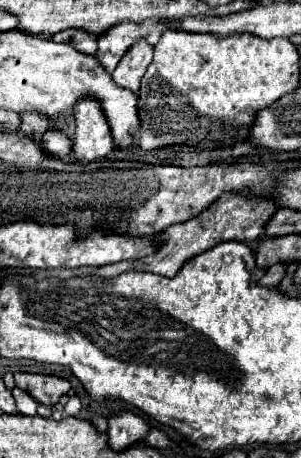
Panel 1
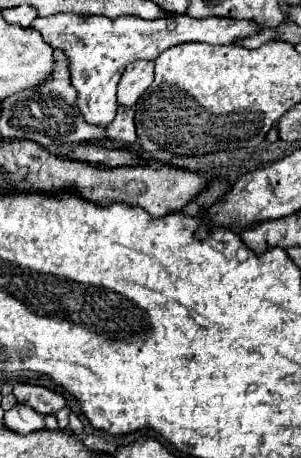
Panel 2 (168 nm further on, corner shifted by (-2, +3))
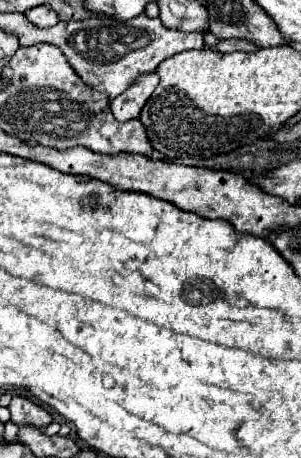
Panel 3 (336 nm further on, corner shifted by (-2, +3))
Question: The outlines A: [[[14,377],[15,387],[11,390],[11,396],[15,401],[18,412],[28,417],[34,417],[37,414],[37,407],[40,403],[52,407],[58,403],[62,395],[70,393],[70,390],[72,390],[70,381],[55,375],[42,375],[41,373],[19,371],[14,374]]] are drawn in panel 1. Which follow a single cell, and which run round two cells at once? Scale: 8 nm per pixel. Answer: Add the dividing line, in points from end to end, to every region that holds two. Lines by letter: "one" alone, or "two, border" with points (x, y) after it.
A: two, border (15, 386), (28, 392), (39, 403)

